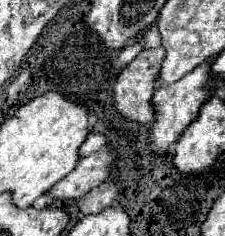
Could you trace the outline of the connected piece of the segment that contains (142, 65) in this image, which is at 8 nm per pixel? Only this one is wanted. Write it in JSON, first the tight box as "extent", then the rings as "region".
{"extent":[113,45,165,123],"region":[[[159,45],[155,49],[145,49],[137,55],[117,77],[113,87],[117,111],[137,123],[149,123],[155,119],[153,93],[155,81],[159,77],[161,63],[165,59],[165,49]]]}

